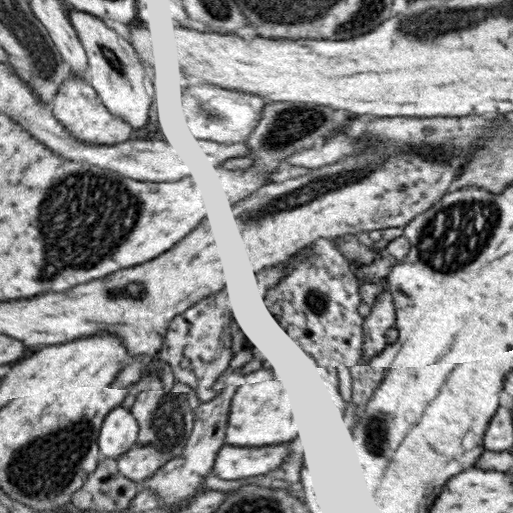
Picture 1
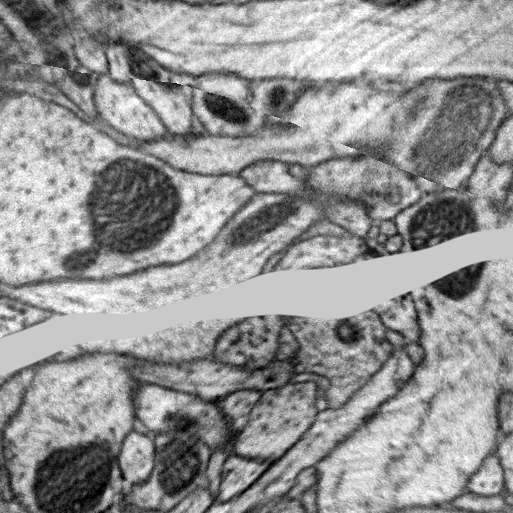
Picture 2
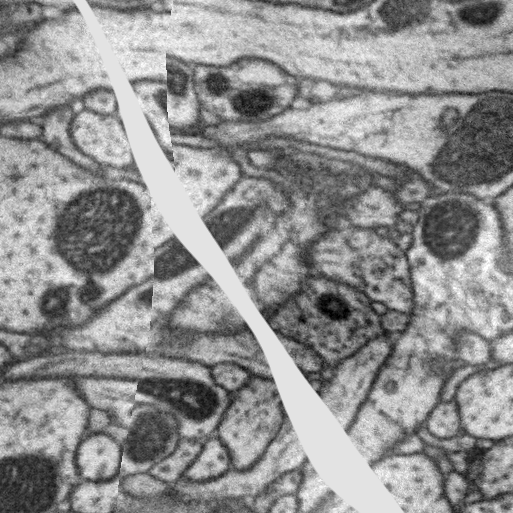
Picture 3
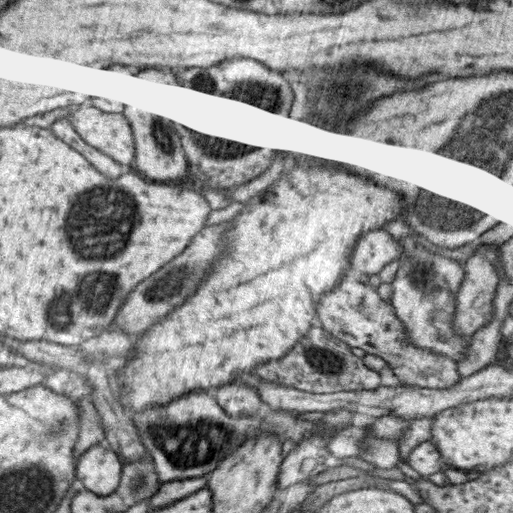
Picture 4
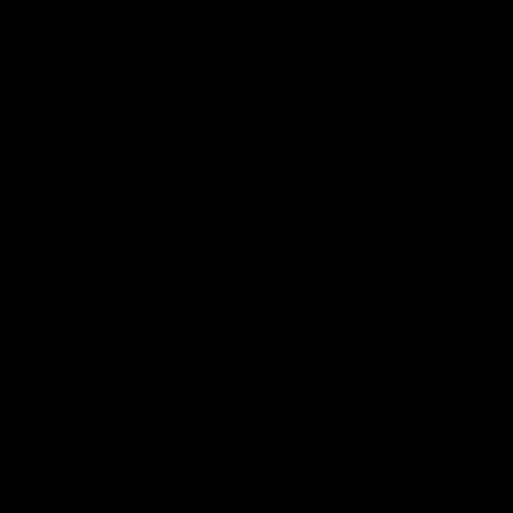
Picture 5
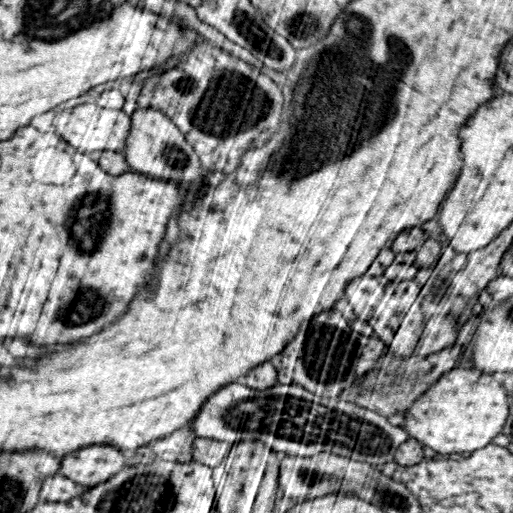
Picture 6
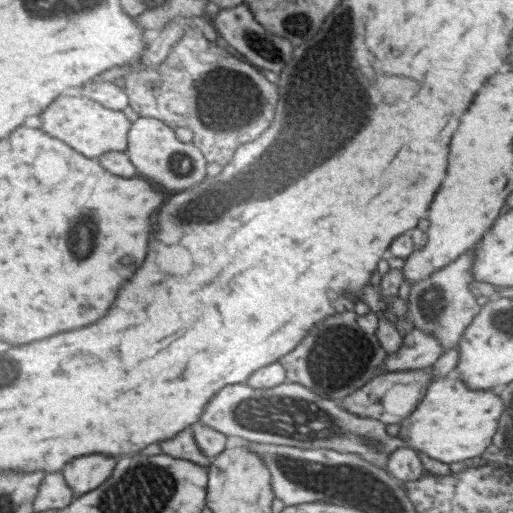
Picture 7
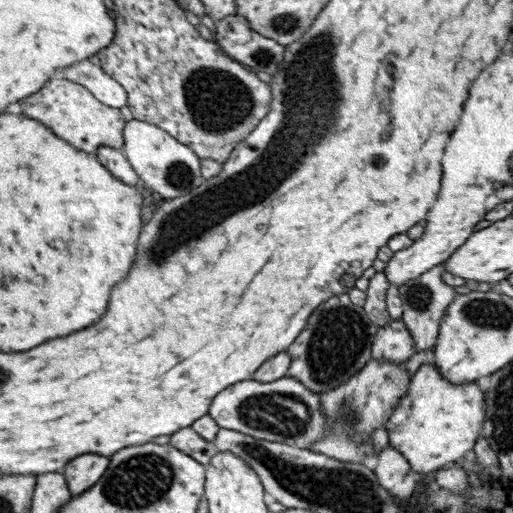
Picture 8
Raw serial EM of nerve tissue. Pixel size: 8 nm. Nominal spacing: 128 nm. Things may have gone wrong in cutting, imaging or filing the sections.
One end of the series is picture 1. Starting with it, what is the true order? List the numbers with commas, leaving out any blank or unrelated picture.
1, 2, 3, 4, 6, 7, 8

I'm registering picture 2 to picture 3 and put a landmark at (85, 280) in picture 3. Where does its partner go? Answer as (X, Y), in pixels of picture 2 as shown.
(108, 253)

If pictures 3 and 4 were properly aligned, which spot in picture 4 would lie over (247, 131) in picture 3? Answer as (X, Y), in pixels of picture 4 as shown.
(228, 172)

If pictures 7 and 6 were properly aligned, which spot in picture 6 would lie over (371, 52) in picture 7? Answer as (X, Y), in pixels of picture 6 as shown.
(369, 60)

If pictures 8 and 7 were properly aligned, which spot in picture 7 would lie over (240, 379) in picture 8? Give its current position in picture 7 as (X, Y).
(240, 382)

